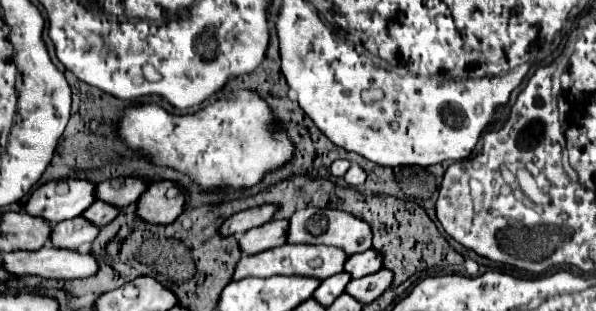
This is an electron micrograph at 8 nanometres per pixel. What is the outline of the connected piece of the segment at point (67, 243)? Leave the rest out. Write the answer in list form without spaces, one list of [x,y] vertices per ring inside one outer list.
[[[73,217],[69,221],[61,221],[51,229],[49,241],[57,249],[73,249],[73,251],[87,251],[91,241],[97,237],[99,227],[89,225],[83,217]]]

